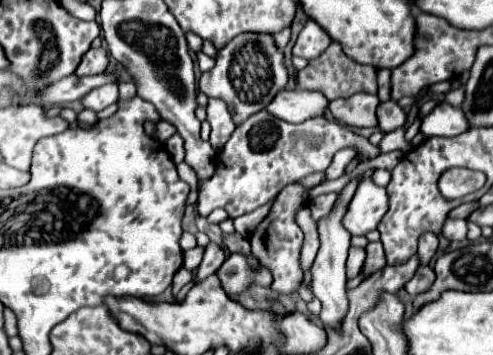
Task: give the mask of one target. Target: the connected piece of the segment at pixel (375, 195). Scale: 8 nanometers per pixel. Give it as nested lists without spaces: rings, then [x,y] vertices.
[[[365,177],[355,191],[355,197],[349,205],[343,223],[351,231],[351,235],[365,235],[377,229],[387,209],[389,209],[389,197],[385,187],[379,187],[373,183],[371,177]]]

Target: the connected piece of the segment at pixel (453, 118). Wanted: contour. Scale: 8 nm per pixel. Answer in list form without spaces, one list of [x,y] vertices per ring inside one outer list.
[[[439,103],[429,115],[423,117],[421,131],[425,137],[455,137],[467,131],[467,119],[463,119],[461,109]]]

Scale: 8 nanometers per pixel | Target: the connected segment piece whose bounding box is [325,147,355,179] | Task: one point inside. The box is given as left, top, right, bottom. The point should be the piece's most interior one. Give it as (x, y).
(340, 161)

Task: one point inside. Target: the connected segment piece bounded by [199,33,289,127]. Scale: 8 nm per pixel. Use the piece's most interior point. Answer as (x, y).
(249, 72)

